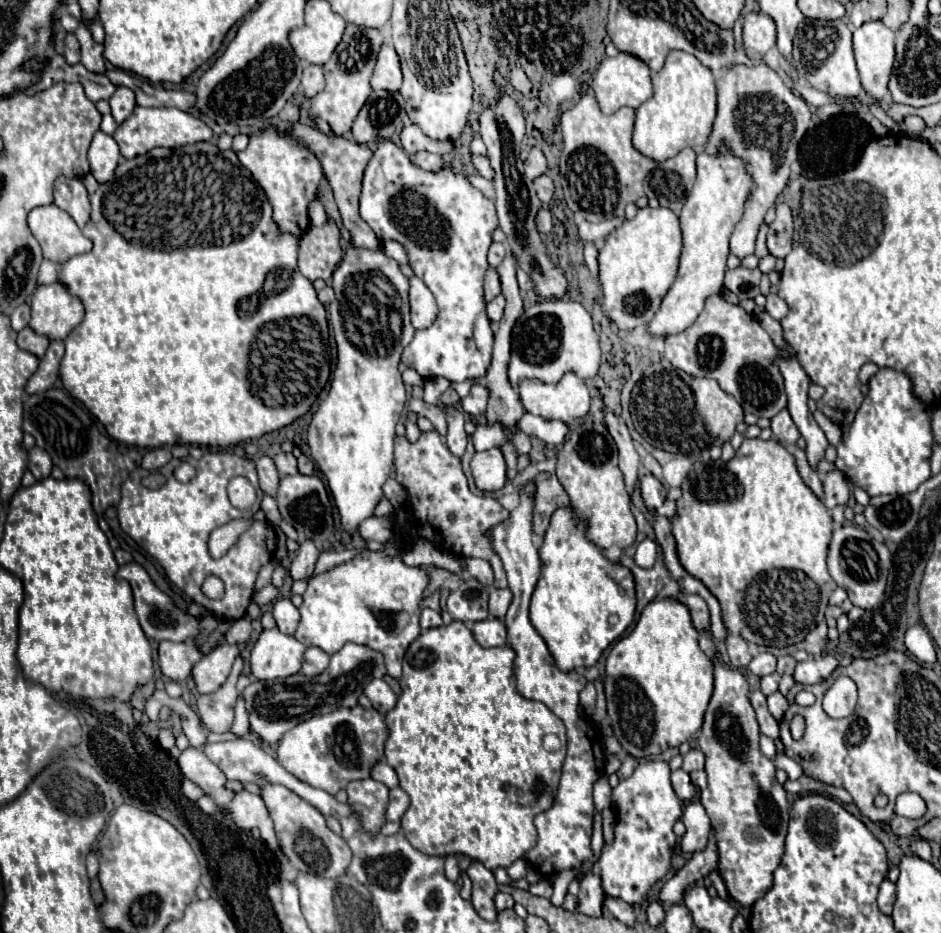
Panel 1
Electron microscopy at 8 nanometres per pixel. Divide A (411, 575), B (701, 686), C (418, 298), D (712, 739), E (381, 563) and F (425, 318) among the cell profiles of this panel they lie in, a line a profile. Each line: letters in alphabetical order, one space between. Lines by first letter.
A E
B
C F
D

